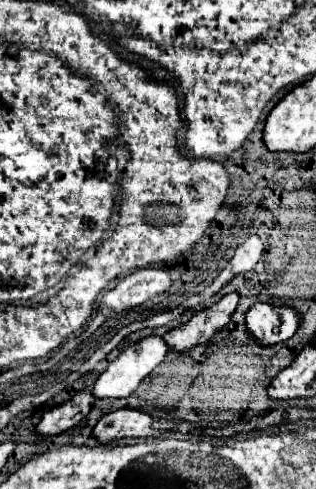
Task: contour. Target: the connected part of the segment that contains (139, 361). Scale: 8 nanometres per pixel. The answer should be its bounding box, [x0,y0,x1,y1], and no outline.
[92,336,166,398]

